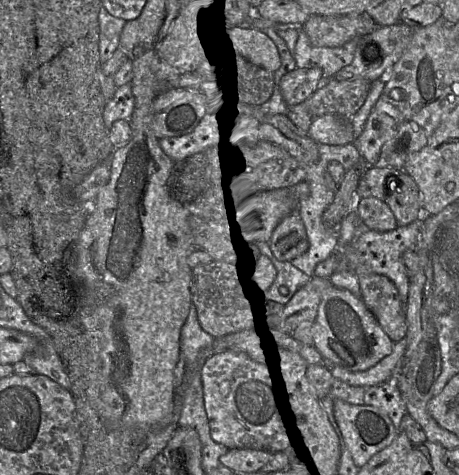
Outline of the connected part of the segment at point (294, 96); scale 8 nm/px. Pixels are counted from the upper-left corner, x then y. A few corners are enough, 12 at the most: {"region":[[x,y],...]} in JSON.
{"region":[[295,68],[281,81],[292,107],[322,84],[321,68]]}

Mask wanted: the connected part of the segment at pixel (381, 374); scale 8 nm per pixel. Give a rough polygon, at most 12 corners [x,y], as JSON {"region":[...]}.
{"region":[[407,337],[366,371],[329,364],[335,379],[368,388],[392,378],[408,347]]}

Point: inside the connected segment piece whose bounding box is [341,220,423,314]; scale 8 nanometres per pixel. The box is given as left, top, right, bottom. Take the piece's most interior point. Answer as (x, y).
(380, 252)

